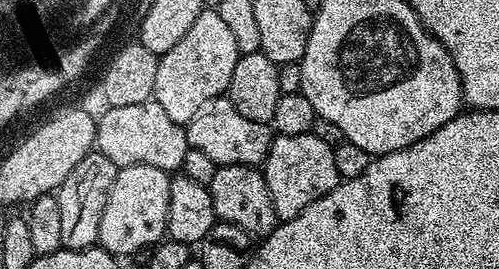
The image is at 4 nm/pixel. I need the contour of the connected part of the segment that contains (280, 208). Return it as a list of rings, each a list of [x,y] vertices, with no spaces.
[[[312,131],[306,134],[273,135],[272,145],[262,165],[266,186],[274,202],[277,221],[293,220],[310,202],[318,202],[342,182],[334,162],[334,147],[322,142]]]

